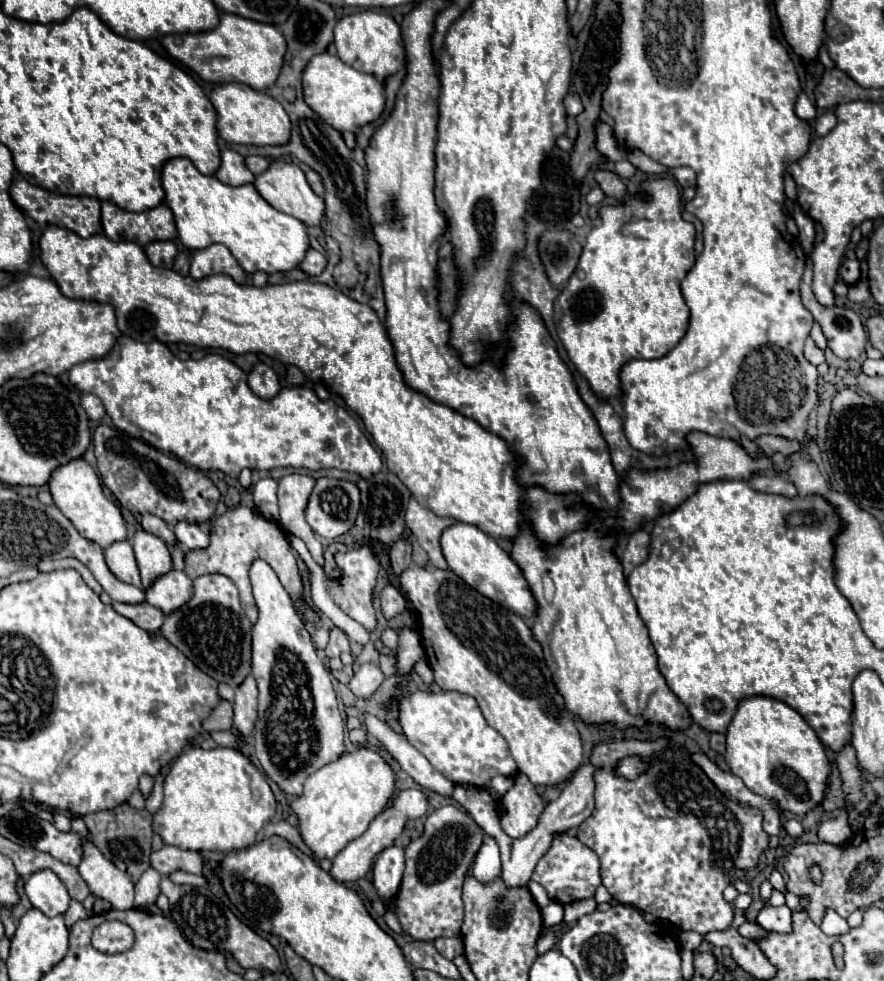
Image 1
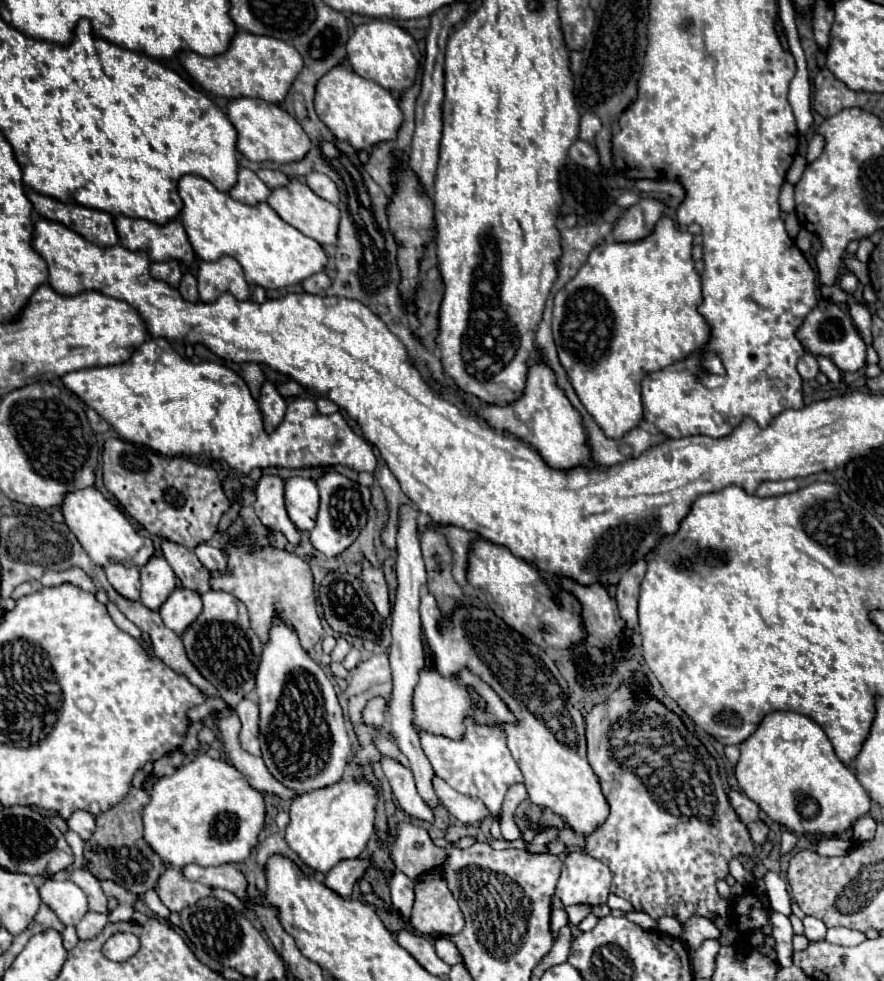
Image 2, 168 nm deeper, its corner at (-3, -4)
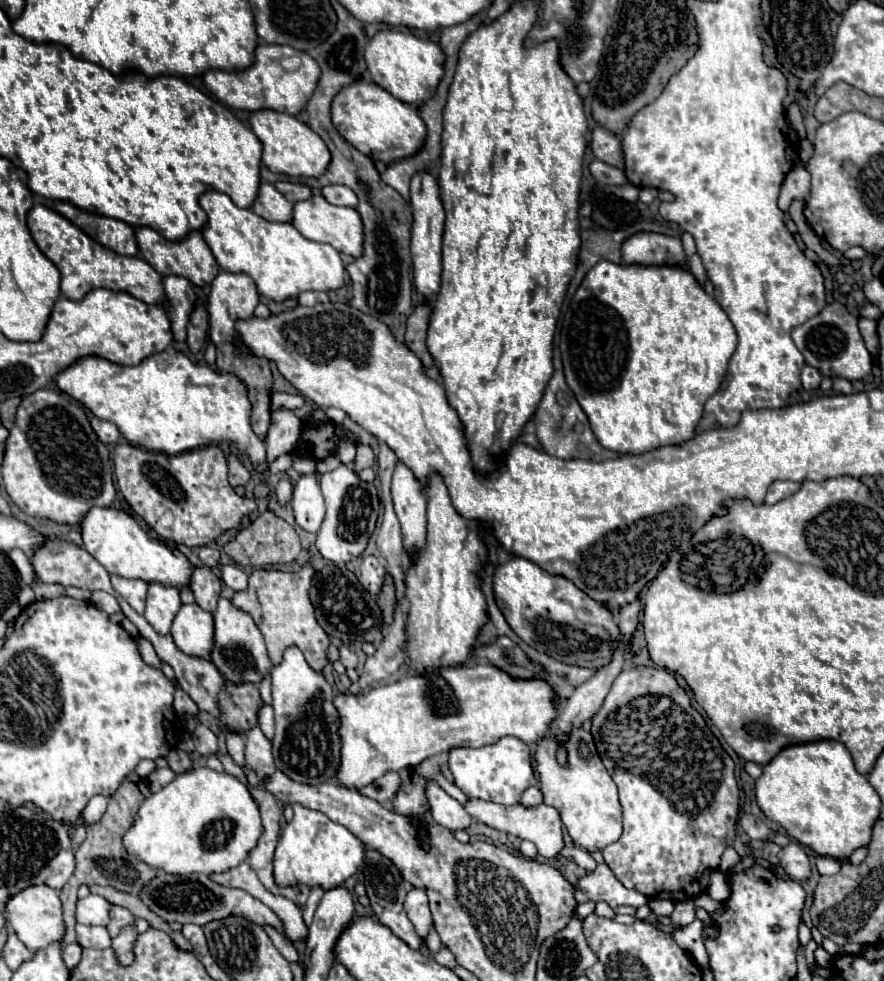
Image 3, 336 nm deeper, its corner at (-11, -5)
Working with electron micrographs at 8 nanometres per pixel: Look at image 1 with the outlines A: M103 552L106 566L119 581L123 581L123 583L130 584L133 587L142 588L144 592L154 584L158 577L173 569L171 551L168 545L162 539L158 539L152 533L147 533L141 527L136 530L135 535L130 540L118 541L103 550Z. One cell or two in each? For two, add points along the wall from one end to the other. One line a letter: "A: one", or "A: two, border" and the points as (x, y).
A: two, border (130, 540), (137, 564), (141, 587)

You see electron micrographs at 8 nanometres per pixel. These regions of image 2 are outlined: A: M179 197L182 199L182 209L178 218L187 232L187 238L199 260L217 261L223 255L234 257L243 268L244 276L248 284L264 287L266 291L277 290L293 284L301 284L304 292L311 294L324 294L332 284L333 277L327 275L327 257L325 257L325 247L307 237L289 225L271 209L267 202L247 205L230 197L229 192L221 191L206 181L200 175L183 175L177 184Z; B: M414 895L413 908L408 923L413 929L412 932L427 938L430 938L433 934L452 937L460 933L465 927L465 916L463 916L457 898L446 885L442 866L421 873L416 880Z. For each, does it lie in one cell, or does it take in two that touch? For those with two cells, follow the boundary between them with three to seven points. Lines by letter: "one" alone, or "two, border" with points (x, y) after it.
A: two, border (326, 269), (324, 268), (310, 274), (301, 283)
B: one

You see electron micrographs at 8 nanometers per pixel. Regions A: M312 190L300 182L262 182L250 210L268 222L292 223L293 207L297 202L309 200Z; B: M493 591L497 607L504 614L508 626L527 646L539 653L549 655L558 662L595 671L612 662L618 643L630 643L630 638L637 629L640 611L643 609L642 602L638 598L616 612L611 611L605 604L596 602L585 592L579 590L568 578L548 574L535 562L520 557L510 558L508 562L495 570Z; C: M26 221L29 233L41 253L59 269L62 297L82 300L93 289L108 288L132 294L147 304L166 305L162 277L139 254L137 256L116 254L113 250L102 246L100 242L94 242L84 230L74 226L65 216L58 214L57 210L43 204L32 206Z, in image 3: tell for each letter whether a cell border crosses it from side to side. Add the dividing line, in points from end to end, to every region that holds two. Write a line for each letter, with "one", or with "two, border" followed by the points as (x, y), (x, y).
A: two, border (274, 184), (274, 187), (294, 204)
B: two, border (615, 612), (613, 618), (619, 630), (624, 635), (630, 637)
C: one

